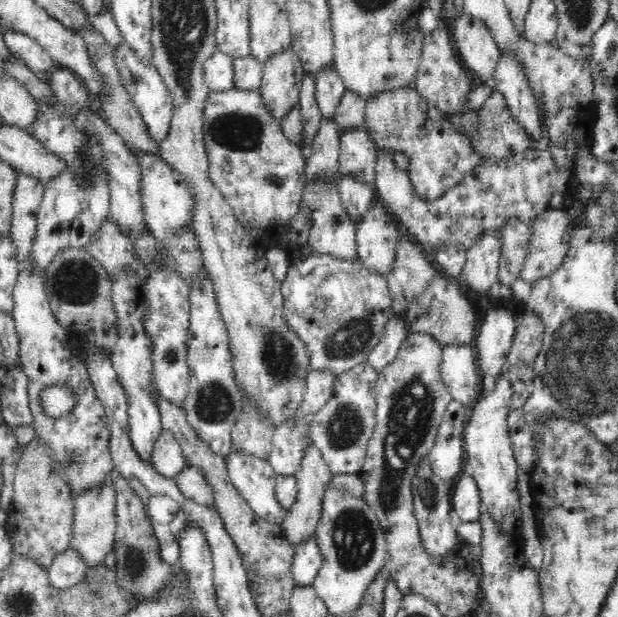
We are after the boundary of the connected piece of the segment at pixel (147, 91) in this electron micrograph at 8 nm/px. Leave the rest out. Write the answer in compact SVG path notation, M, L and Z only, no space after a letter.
M124 40L114 47L115 58L119 74L121 74L121 82L129 94L133 103L137 106L138 112L142 115L143 121L148 129L149 137L161 143L169 133L173 115L173 102L167 86L163 82L161 74L149 63L141 62L137 58L137 52L129 47Z

